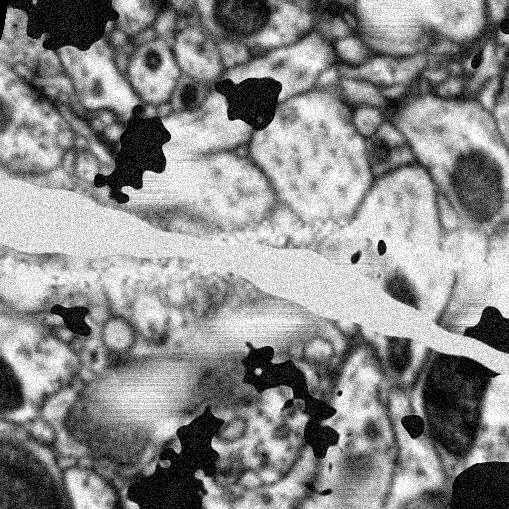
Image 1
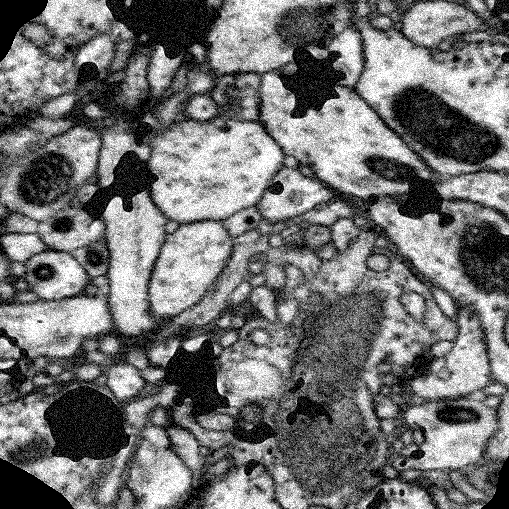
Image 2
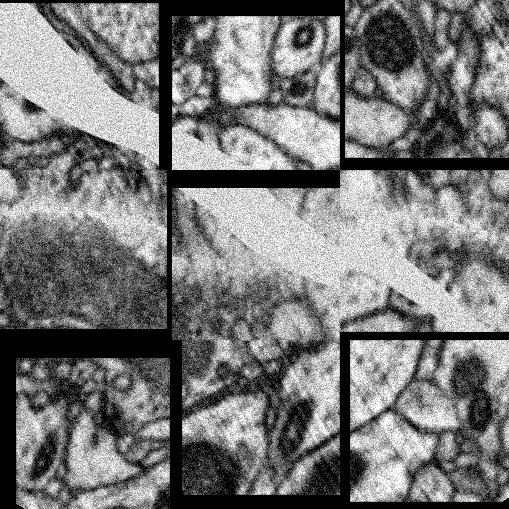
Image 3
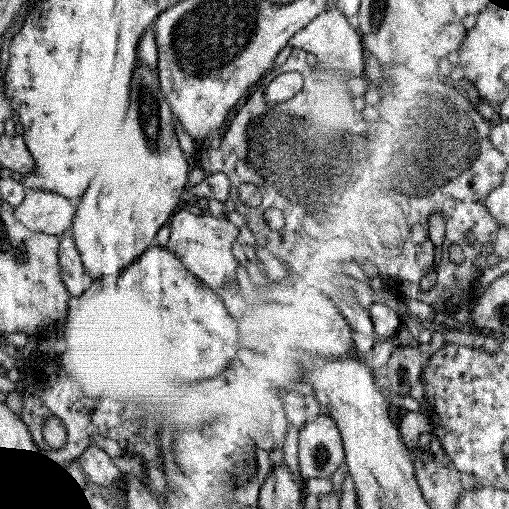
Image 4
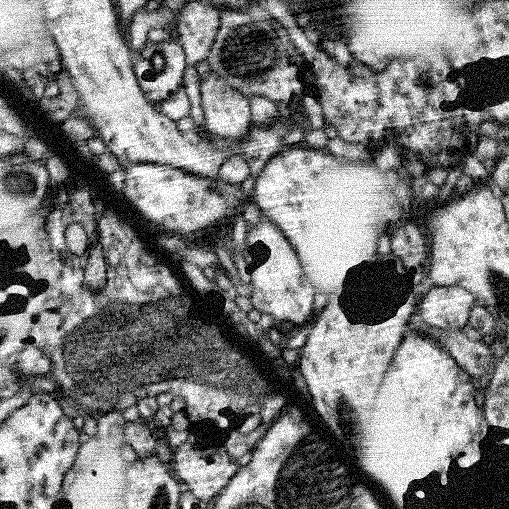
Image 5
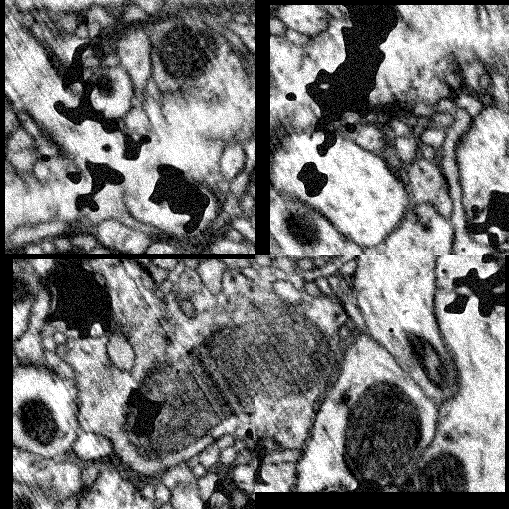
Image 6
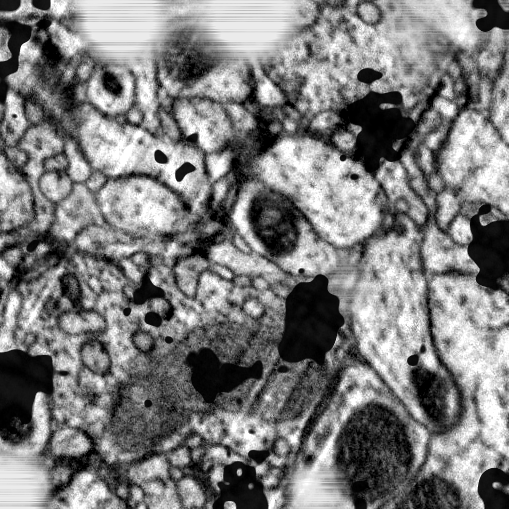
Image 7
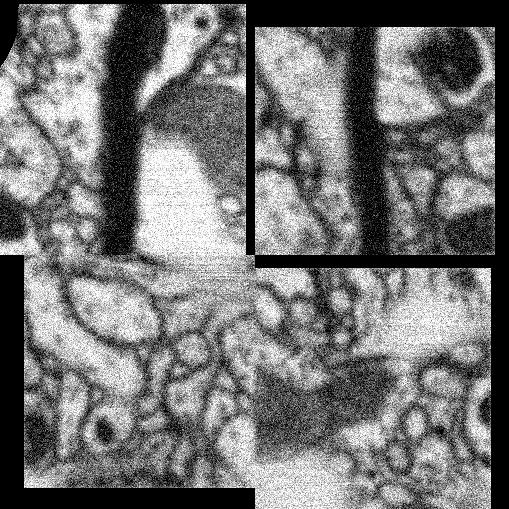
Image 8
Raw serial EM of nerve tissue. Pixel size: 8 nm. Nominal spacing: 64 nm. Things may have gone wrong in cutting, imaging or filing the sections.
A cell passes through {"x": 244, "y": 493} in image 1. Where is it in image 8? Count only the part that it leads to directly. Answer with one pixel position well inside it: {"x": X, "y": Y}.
{"x": 289, "y": 276}

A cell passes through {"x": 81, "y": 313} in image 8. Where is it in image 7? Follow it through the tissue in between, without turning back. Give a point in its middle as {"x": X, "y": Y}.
{"x": 144, "y": 207}

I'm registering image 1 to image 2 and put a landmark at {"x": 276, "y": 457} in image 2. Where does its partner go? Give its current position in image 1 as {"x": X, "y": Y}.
{"x": 83, "y": 375}

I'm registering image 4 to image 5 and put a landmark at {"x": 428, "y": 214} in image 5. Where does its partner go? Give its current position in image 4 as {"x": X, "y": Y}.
{"x": 58, "y": 306}

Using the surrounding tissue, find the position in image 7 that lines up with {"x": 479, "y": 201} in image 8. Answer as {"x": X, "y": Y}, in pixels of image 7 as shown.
{"x": 210, "y": 84}

